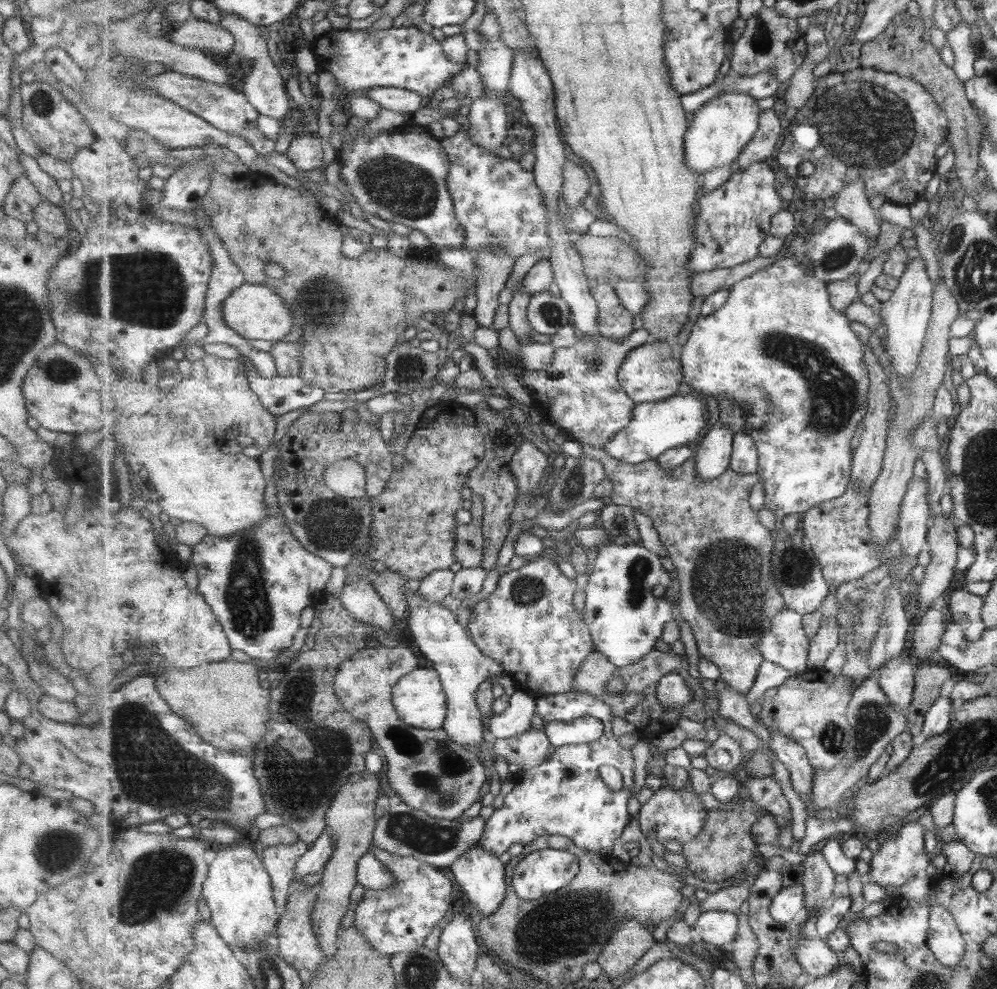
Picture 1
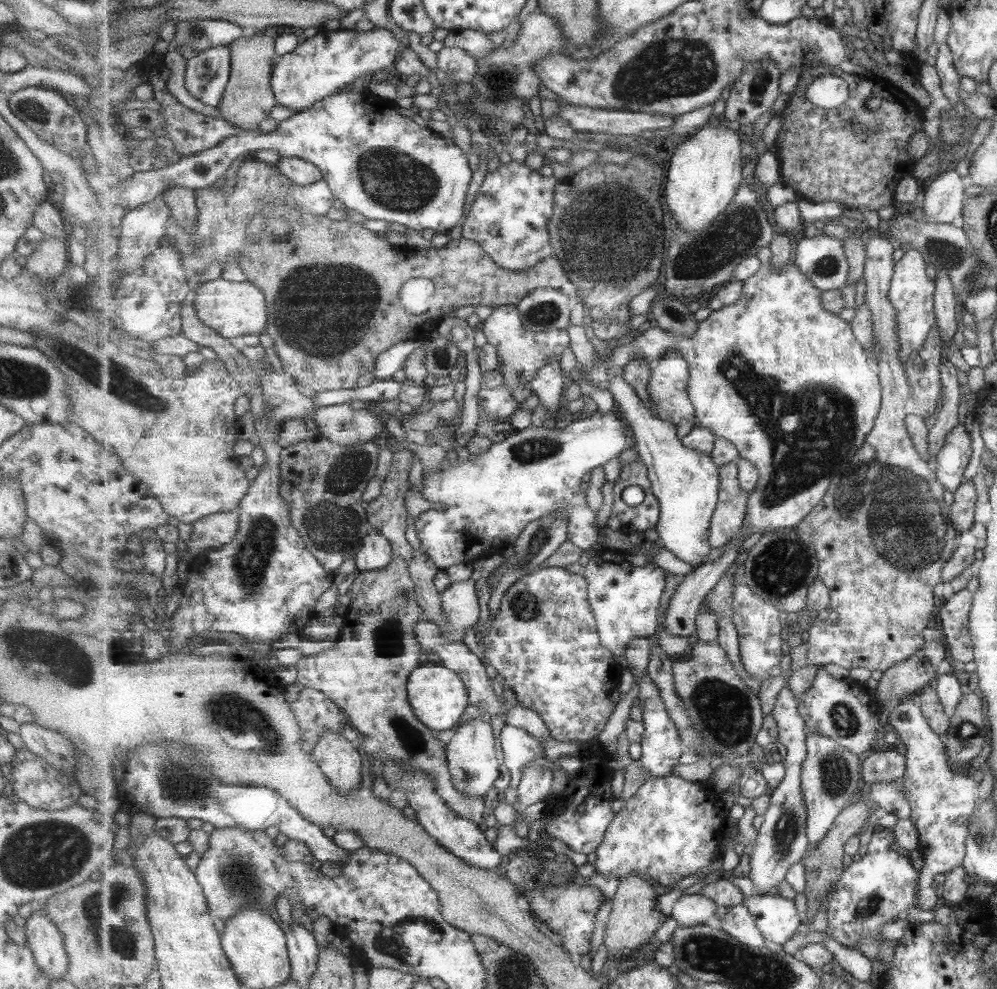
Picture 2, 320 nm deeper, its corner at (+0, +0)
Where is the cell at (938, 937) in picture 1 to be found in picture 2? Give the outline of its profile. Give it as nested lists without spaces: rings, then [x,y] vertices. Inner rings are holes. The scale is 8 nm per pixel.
[[[909,697],[894,708],[888,718],[890,728],[897,732],[898,740],[901,740],[906,748],[905,755],[905,774],[903,778],[905,800],[910,806],[908,818],[916,828],[917,851],[922,856],[923,865],[918,872],[918,892],[917,902],[921,910],[931,910],[935,904],[935,892],[933,892],[933,876],[935,874],[947,874],[955,867],[961,867],[965,852],[967,851],[967,831],[968,819],[971,818],[975,810],[975,786],[977,782],[969,778],[967,774],[955,772],[953,764],[947,764],[947,752],[941,736],[934,733],[929,728],[927,718],[920,712],[920,706],[915,697]]]

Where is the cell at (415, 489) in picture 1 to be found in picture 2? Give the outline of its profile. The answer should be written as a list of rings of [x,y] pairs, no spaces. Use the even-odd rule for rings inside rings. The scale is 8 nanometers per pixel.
[[[404,448],[395,453],[392,471],[382,482],[381,493],[366,505],[371,526],[379,529],[390,540],[392,549],[397,553],[397,556],[404,557],[409,562],[413,560],[414,550],[407,543],[404,534],[407,530],[407,518],[409,518],[409,512],[405,507],[405,494],[407,494],[407,490],[411,489],[409,480],[411,463],[412,452],[410,450]]]

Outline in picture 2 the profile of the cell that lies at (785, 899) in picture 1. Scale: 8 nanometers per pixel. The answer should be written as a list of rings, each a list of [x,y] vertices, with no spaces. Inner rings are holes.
[[[755,894],[745,895],[744,904],[750,908],[759,930],[771,942],[785,944],[803,926],[795,899],[791,901],[779,894]]]

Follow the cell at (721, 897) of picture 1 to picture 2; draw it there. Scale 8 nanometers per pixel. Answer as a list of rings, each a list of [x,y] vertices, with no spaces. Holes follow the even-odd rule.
[[[701,893],[682,895],[673,905],[672,918],[681,926],[695,926],[707,924],[711,917],[715,917],[718,904]]]

